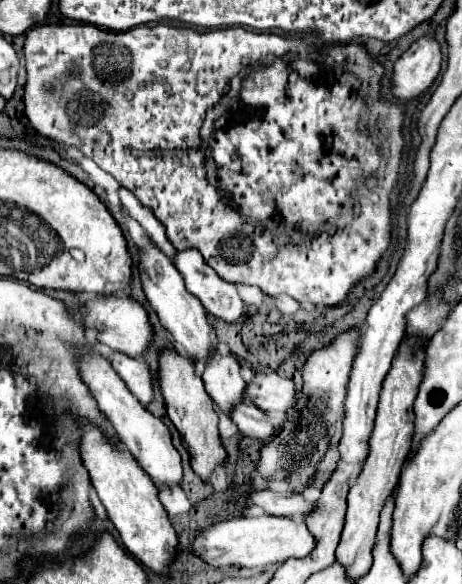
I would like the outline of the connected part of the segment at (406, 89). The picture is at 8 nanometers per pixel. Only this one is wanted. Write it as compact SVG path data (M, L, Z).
M434 34L416 40L394 64L392 94L402 100L420 96L442 68L442 50Z

